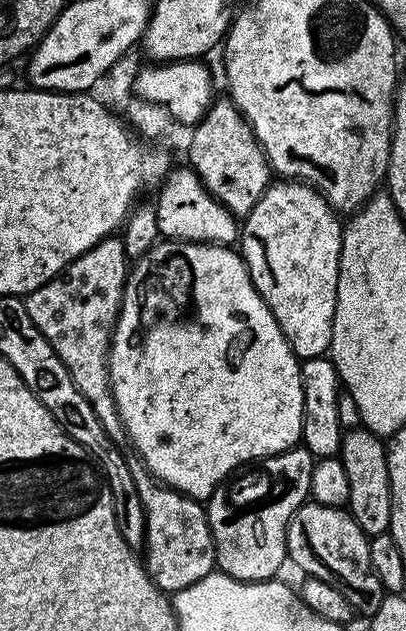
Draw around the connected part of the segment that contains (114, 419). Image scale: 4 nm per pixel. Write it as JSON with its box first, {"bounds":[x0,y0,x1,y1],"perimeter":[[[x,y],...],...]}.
{"bounds":[24,234,127,444],"perimeter":[[[114,234],[87,250],[75,262],[68,264],[54,280],[39,286],[39,290],[24,297],[24,304],[31,321],[51,344],[55,354],[66,366],[75,386],[82,392],[82,401],[89,403],[101,428],[117,444],[125,444],[125,428],[115,406],[109,385],[109,339],[121,309],[125,293],[127,257],[120,235]]]}

